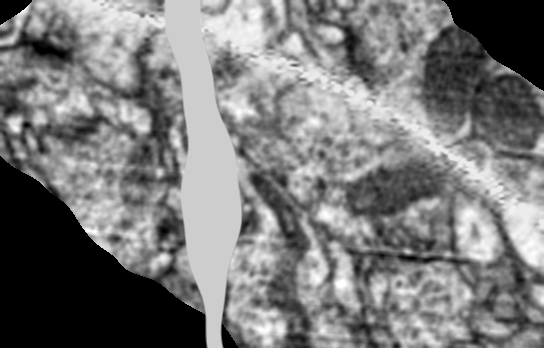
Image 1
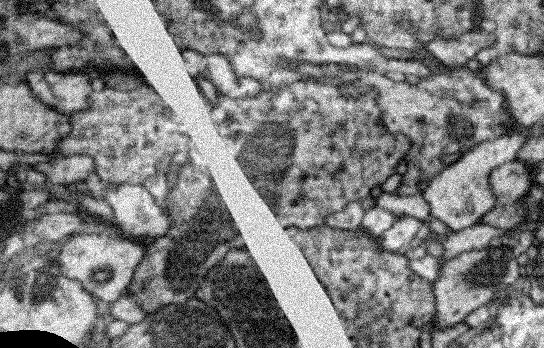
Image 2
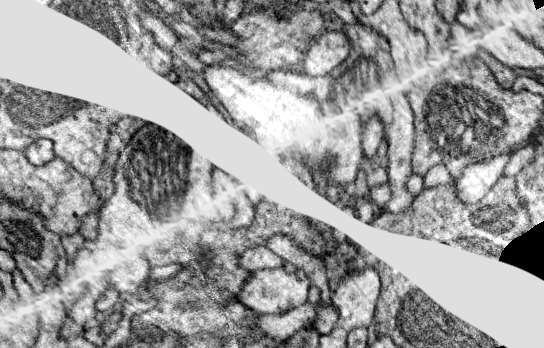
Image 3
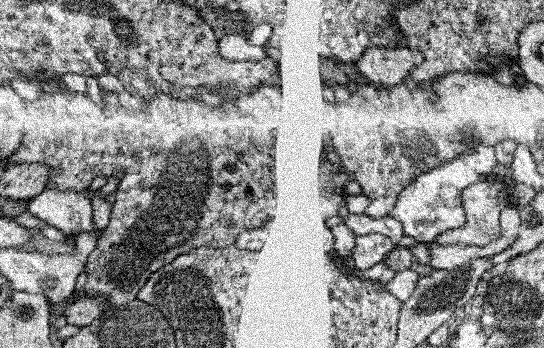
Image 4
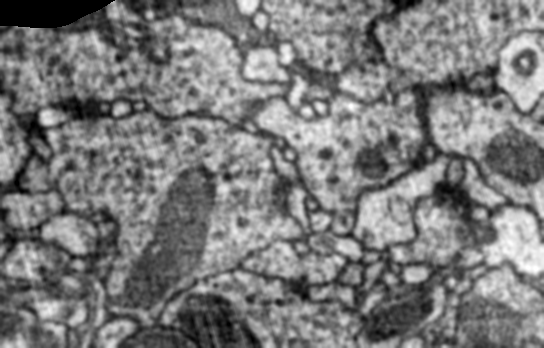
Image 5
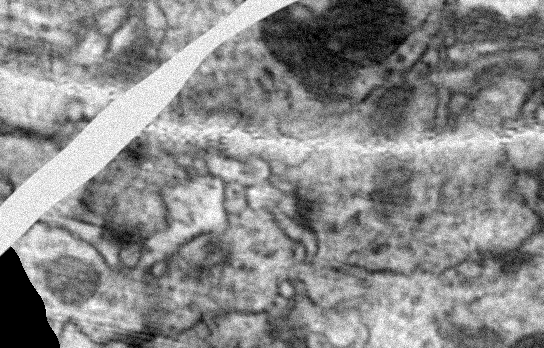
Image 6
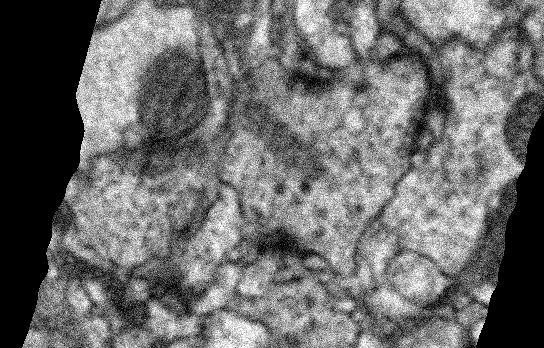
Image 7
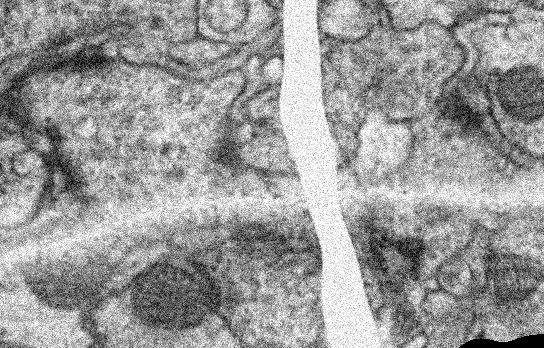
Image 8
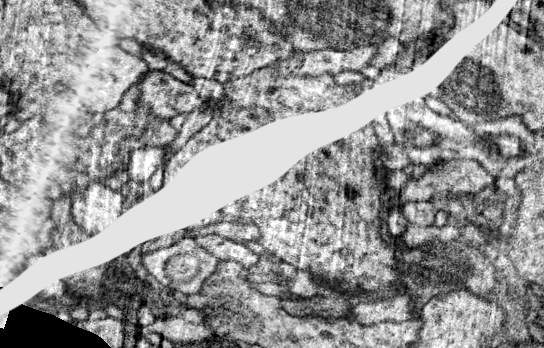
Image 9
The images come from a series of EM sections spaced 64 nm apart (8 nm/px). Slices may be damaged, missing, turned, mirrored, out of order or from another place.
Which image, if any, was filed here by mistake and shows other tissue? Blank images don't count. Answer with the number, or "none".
3

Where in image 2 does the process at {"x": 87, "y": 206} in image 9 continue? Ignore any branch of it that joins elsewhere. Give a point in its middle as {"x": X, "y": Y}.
{"x": 452, "y": 52}

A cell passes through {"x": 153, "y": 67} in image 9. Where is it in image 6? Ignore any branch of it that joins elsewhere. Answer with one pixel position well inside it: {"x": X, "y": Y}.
{"x": 252, "y": 170}

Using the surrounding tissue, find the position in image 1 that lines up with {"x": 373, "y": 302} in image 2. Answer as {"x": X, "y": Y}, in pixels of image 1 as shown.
{"x": 403, "y": 10}

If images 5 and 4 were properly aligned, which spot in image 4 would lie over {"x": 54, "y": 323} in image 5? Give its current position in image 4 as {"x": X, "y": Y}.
{"x": 40, "y": 290}

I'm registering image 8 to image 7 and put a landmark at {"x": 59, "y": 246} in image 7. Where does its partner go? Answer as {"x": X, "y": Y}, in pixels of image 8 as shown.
{"x": 390, "y": 343}

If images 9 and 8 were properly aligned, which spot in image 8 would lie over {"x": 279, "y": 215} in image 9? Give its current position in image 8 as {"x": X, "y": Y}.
{"x": 155, "y": 106}

